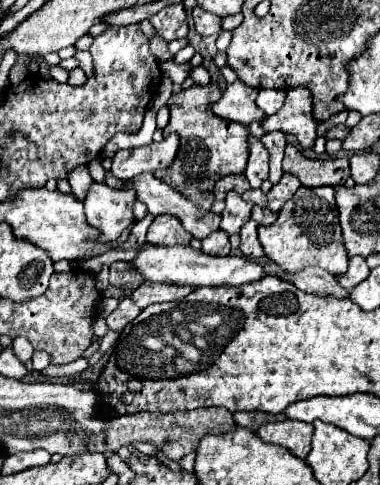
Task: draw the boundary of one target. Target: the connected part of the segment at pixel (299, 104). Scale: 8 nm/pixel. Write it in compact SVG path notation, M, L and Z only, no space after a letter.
M306 87L288 89L282 109L262 119L264 131L292 133L304 149L310 149L314 145L316 125L318 121L312 119L312 95Z

